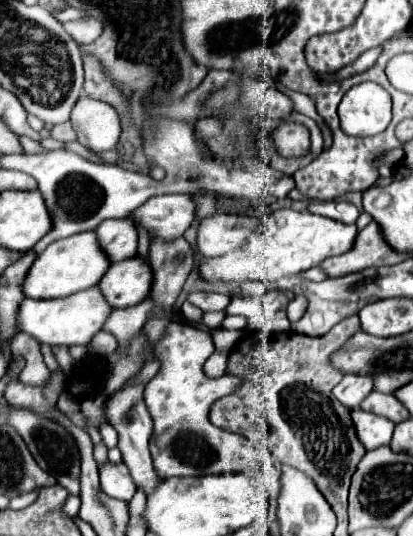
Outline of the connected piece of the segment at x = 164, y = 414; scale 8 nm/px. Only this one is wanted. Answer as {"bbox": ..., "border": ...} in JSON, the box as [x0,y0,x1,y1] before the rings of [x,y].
{"bbox":[144,322,280,492],"border":[[[170,322],[170,326],[166,326],[164,338],[160,338],[158,346],[154,346],[154,360],[160,362],[160,370],[144,388],[144,402],[154,420],[154,430],[152,430],[152,438],[150,438],[150,454],[152,454],[154,468],[162,480],[170,478],[170,476],[202,476],[202,474],[228,474],[228,472],[246,472],[246,474],[258,478],[262,472],[262,482],[268,486],[268,492],[278,492],[276,486],[280,486],[280,478],[278,478],[280,472],[278,472],[278,468],[272,466],[272,462],[270,462],[270,466],[266,464],[264,452],[256,450],[250,444],[250,440],[246,440],[244,436],[214,426],[208,418],[210,406],[218,398],[232,394],[240,382],[240,378],[234,378],[228,374],[220,376],[220,378],[208,378],[204,374],[202,366],[212,352],[214,352],[212,336],[208,332],[204,332],[202,328],[188,324],[188,322]]]}

